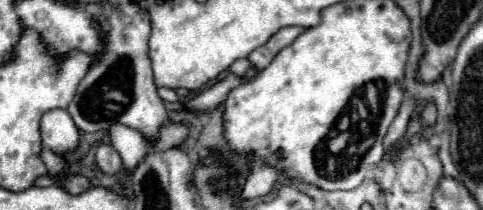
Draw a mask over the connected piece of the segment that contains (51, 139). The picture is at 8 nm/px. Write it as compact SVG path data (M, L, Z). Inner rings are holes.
M67 110L45 112L41 116L39 130L43 146L59 154L67 154L79 142L79 130L75 128L75 122L71 120L71 114Z

